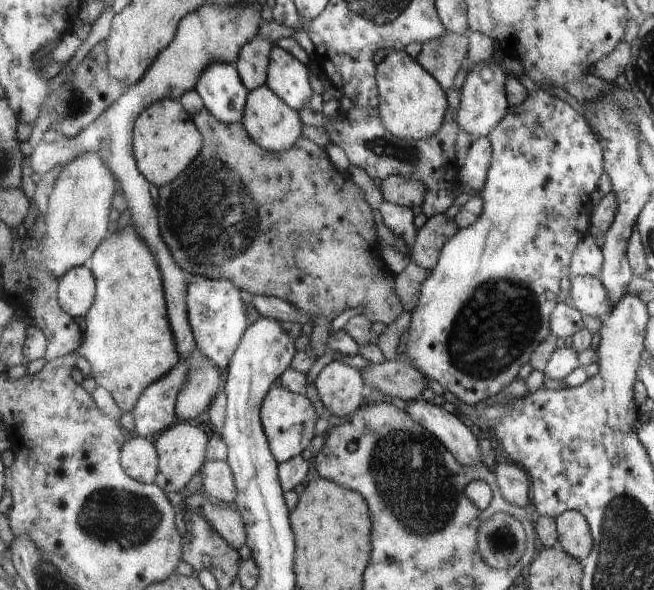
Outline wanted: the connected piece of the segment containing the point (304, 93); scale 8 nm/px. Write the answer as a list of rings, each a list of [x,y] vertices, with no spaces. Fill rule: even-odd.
[[[276,44],[270,50],[269,87],[294,110],[306,108],[312,94],[308,70]]]

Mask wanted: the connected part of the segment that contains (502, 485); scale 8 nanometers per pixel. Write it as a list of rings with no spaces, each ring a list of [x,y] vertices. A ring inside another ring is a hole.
[[[514,463],[499,464],[493,470],[497,485],[506,502],[517,507],[528,504],[528,478],[526,472]]]

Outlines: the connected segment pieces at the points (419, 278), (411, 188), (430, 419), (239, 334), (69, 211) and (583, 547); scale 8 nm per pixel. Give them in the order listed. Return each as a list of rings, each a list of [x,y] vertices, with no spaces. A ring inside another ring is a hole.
[[[411,260],[401,274],[394,276],[394,282],[397,284],[398,300],[400,300],[402,308],[406,308],[406,311],[410,312],[414,308],[418,308],[420,288],[422,288],[422,284],[429,274],[430,271],[418,266]]]
[[[389,174],[388,178],[381,180],[378,187],[384,201],[411,209],[422,206],[426,194],[424,182],[402,178],[400,175]]]
[[[414,398],[407,401],[404,410],[408,410],[414,422],[434,434],[462,466],[470,468],[482,463],[482,452],[476,436],[456,414],[449,413],[445,406]]]
[[[190,275],[189,283],[188,310],[197,344],[200,350],[218,365],[218,368],[226,368],[250,325],[244,316],[244,302],[240,300],[240,294],[234,282],[230,280]]]
[[[84,154],[76,158],[74,162],[65,165],[62,174],[56,183],[54,194],[50,201],[50,212],[46,215],[48,222],[48,234],[44,238],[44,264],[52,276],[64,277],[70,270],[78,267],[89,266],[92,258],[102,243],[114,231],[114,221],[110,218],[112,212],[112,200],[120,190],[120,184],[114,170],[102,160],[100,154]]]
[[[565,511],[555,518],[558,545],[581,563],[593,552],[593,536],[588,519],[578,511]]]

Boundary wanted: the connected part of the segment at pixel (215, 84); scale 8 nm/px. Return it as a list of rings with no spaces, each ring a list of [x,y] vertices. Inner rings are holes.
[[[212,64],[200,78],[197,90],[205,106],[226,124],[243,121],[249,89],[241,80],[235,64]]]

